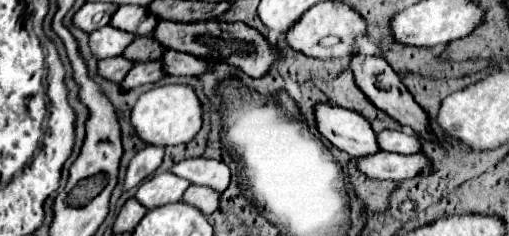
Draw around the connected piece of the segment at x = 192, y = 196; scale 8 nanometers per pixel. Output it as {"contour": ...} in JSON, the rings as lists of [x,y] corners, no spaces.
{"contour":[[[189,186],[183,194],[183,202],[189,206],[195,206],[197,210],[201,210],[205,216],[213,214],[219,208],[219,192],[215,190],[207,190],[205,186]]]}

